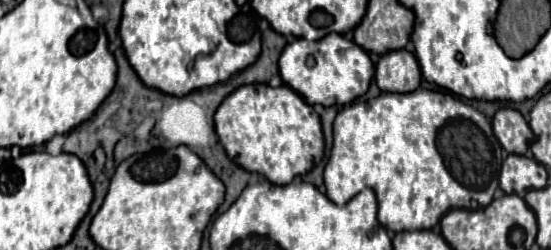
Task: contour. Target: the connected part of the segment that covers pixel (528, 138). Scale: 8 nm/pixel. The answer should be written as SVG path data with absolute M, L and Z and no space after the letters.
M509 107L499 109L495 113L493 131L507 153L523 155L533 141L533 131L529 129L523 115L515 109L509 109Z

